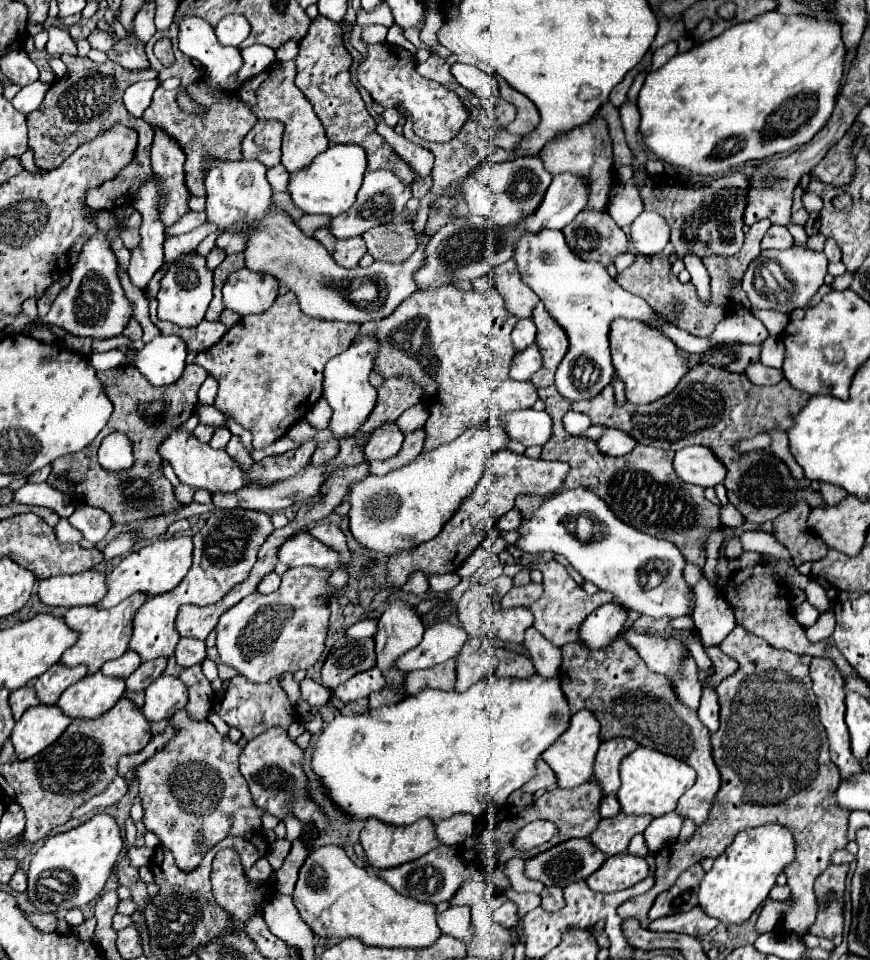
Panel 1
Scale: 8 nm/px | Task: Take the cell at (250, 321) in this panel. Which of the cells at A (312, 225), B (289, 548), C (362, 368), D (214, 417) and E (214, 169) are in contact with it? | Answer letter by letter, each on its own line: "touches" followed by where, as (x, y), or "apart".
A: apart
B: apart
C: touches (333, 357)
D: touches (217, 408)
E: touches (319, 318)

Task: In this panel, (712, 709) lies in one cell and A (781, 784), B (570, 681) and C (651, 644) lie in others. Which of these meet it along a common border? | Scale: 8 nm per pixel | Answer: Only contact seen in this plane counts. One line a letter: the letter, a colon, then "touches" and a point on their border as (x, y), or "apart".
A: touches (719, 711)
B: touches (703, 723)
C: touches (699, 700)

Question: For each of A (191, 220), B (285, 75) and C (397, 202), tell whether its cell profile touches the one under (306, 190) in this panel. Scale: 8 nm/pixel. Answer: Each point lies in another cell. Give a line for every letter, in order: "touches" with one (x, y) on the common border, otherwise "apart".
A: apart
B: touches (311, 160)
C: touches (355, 196)

